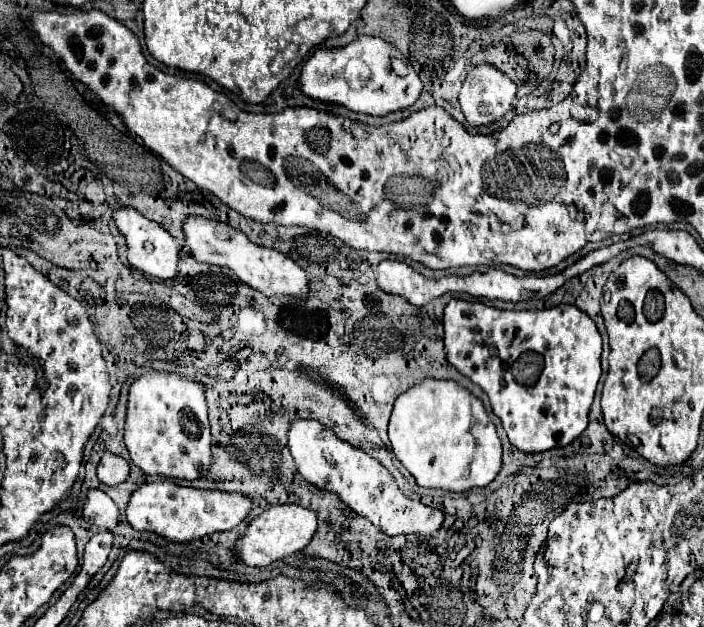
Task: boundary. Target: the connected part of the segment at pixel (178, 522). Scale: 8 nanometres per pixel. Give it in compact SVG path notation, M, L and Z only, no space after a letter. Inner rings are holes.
M159 480L141 486L133 492L127 506L127 522L139 532L155 532L171 542L191 542L205 534L223 532L237 526L251 510L253 502L247 496L221 490L197 490L179 486L171 480Z

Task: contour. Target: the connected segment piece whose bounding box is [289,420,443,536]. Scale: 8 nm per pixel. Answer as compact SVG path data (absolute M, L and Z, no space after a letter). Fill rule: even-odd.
M299 420L291 424L289 430L289 448L297 464L299 474L319 488L327 488L337 494L353 512L369 518L375 526L391 536L417 532L431 536L443 524L443 512L437 508L423 506L417 500L407 498L399 488L395 478L383 468L375 458L357 450L355 446L339 440L329 428L315 420Z

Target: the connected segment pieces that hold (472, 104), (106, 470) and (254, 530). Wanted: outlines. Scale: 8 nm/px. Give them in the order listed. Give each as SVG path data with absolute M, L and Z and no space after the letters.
M479 64L467 74L459 106L469 126L487 126L509 112L501 110L501 84L501 70L491 64Z
M107 452L107 454L103 454L103 458L97 466L97 476L107 486L123 484L129 478L129 462L121 456L115 456L115 454Z
M285 504L285 506L269 506L255 520L249 522L245 532L237 538L233 546L233 558L245 566L267 566L275 560L287 558L299 550L303 550L317 530L317 514L303 506Z

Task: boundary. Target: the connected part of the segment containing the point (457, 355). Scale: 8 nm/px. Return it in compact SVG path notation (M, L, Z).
M453 298L447 308L445 308L445 348L447 348L447 360L471 382L475 382L477 386L481 386L481 390L489 396L493 414L501 418L503 428L511 440L511 444L515 448L519 448L521 452L545 452L551 448L559 448L559 446L567 446L571 444L585 428L587 428L587 416L589 416L589 408L595 396L595 388L601 376L601 334L595 326L595 322L581 312L577 306L569 306L569 304L559 304L555 308L549 310L497 310L485 304L473 304L473 302L465 302L465 300L457 300Z

